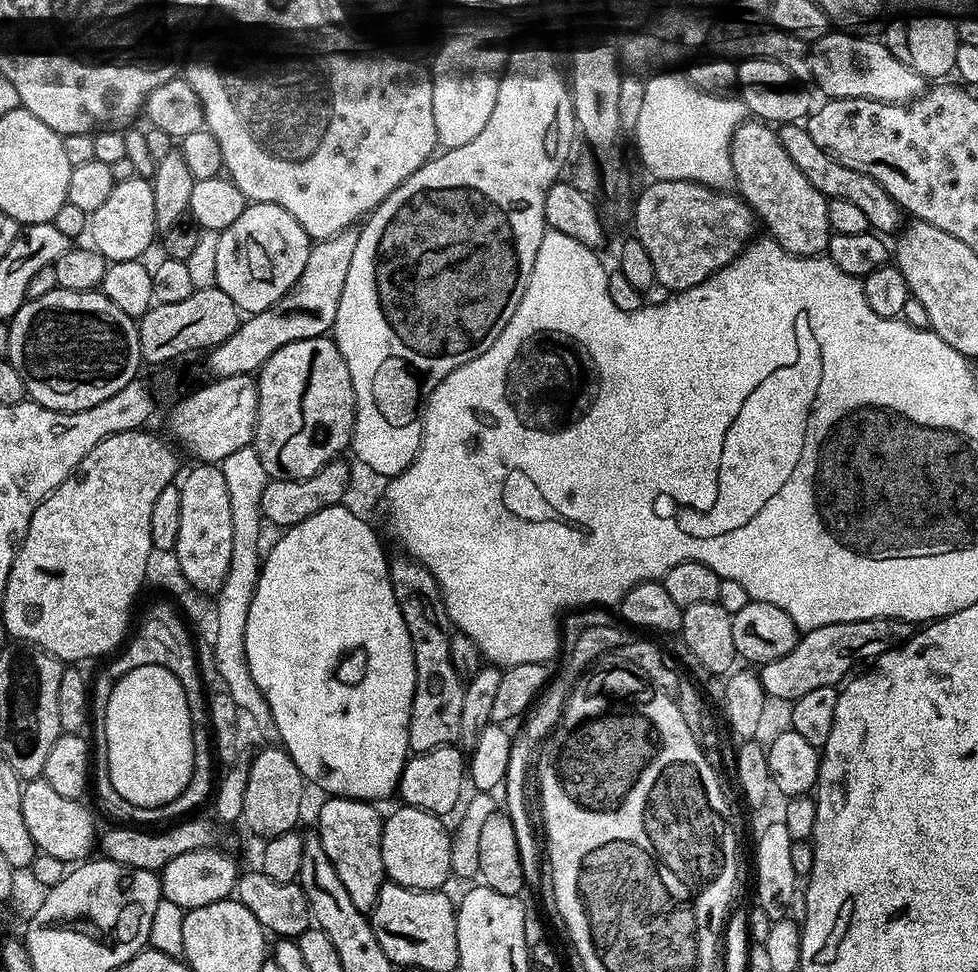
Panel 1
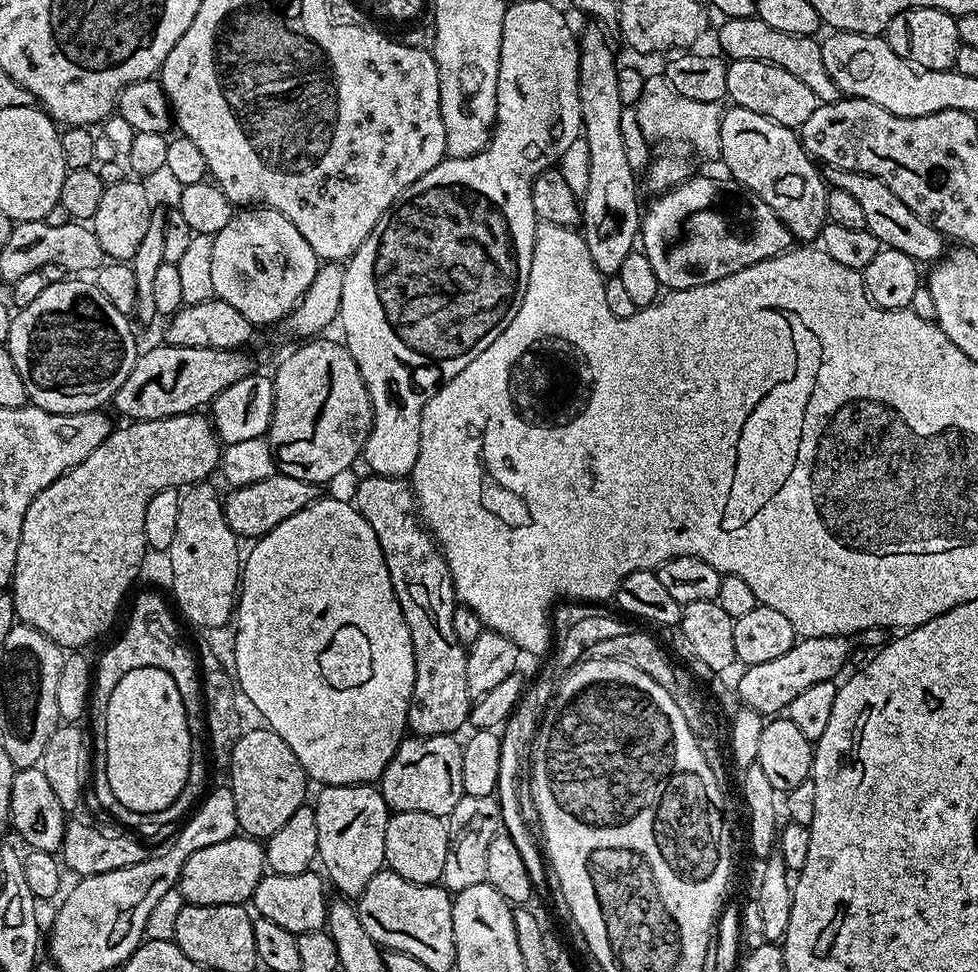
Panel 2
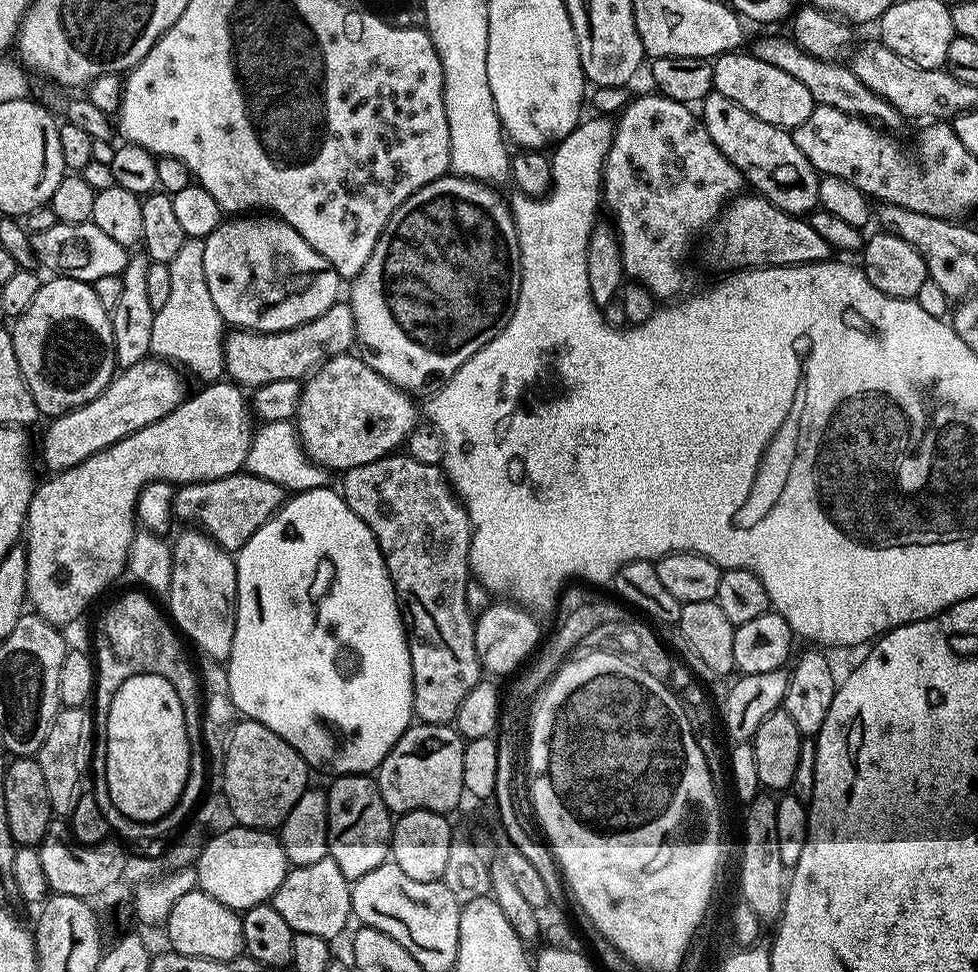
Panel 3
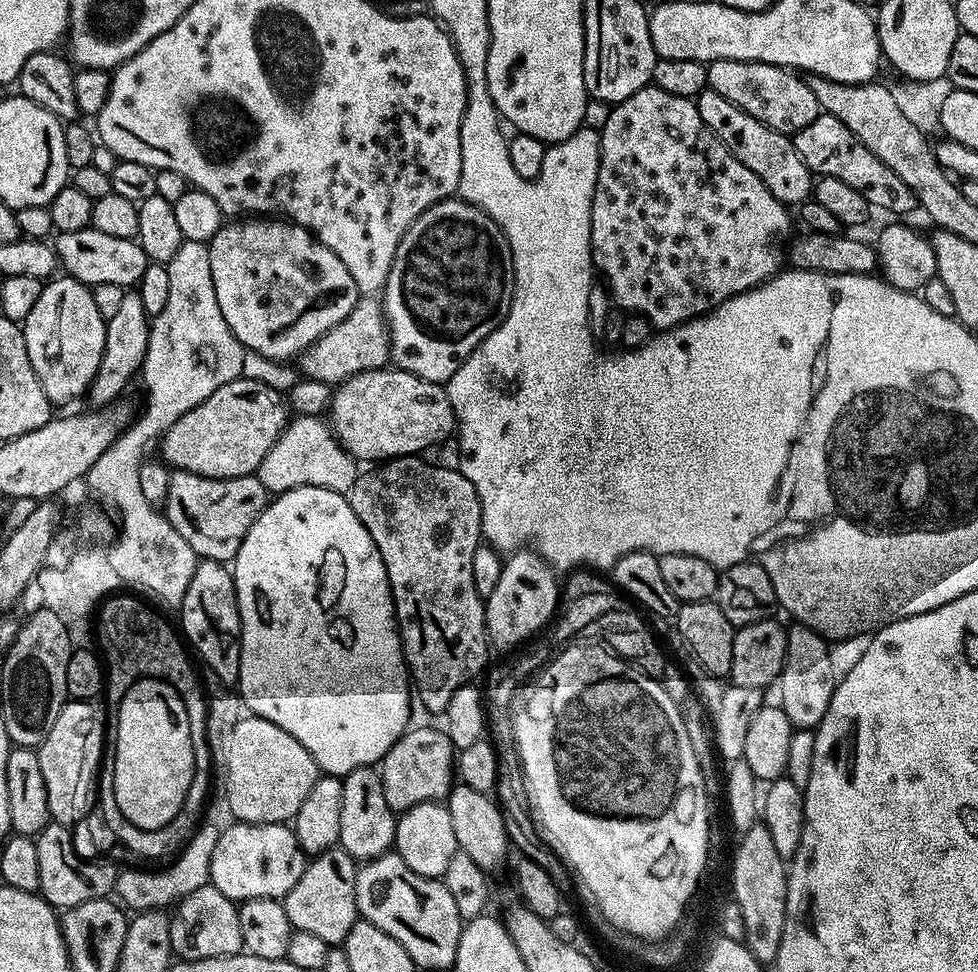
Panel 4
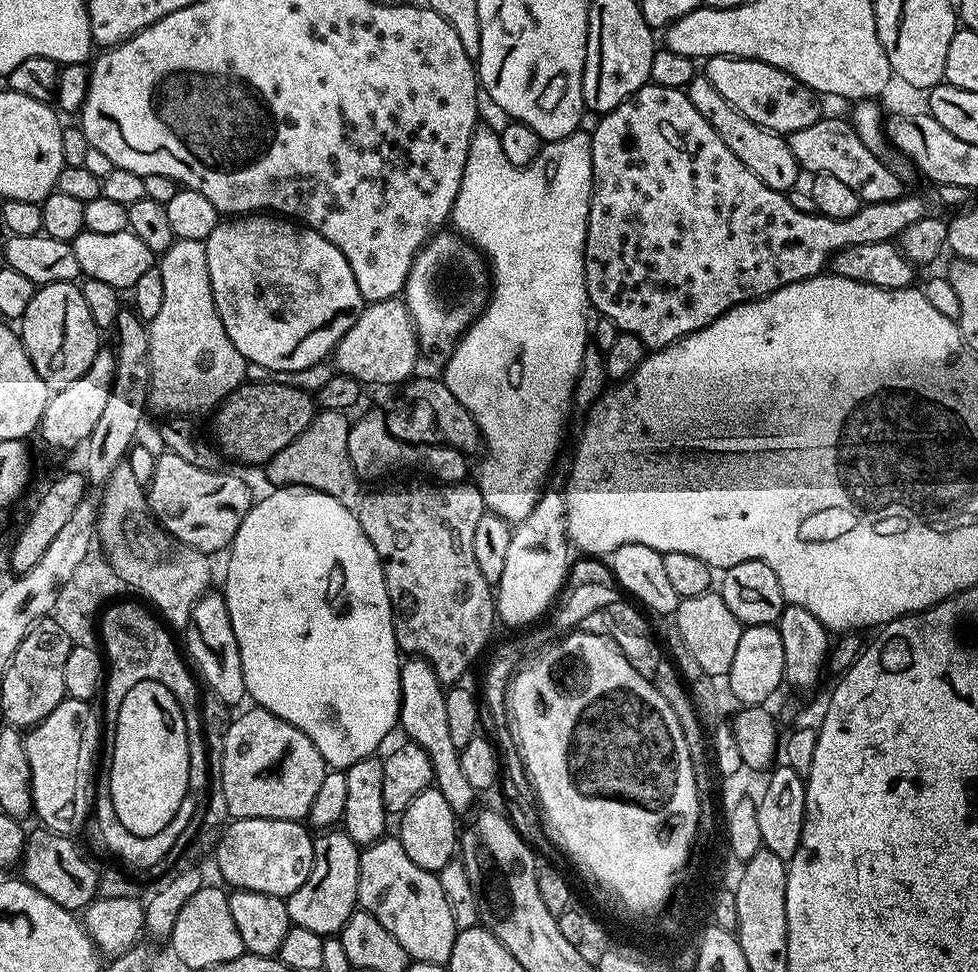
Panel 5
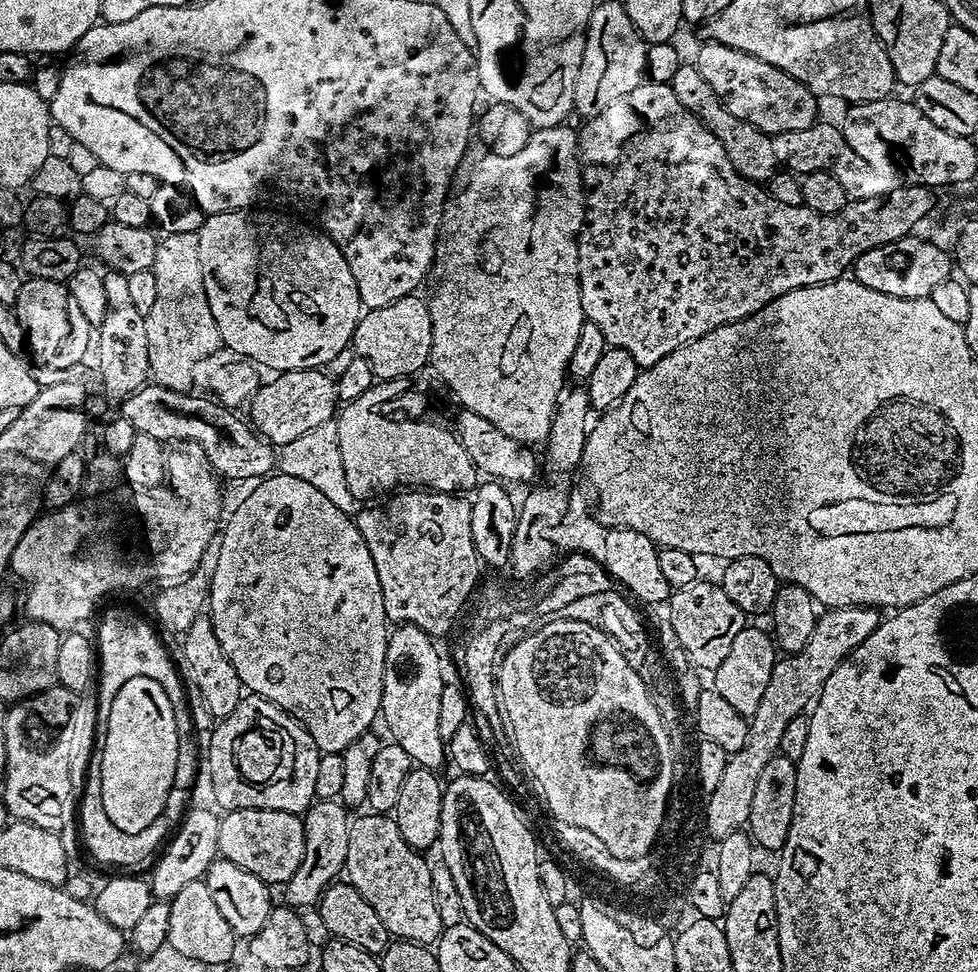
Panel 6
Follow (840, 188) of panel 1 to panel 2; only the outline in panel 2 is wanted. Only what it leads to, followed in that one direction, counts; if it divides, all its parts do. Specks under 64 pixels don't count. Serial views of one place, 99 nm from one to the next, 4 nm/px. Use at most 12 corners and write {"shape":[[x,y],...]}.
{"shape":[[825,167],[829,189],[854,194],[868,232],[924,266],[946,237],[886,182]]}

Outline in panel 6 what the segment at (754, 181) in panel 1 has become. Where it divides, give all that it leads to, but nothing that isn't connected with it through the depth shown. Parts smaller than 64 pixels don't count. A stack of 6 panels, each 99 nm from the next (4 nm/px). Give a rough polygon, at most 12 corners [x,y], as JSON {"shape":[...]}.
{"shape":[[681,63],[674,98],[722,142],[747,180],[771,182],[782,153],[734,118],[695,63]]}

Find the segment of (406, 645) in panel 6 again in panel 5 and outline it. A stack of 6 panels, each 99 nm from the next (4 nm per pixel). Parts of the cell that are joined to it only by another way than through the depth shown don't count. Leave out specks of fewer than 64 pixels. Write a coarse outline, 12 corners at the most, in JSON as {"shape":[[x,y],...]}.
{"shape":[[423,656],[401,663],[399,727],[426,750],[457,814],[478,792],[446,723],[445,685]]}

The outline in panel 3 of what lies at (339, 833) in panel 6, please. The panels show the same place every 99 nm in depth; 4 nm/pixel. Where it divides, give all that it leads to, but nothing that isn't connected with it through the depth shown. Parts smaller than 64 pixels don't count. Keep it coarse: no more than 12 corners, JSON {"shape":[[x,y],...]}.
{"shape":[[325,858],[293,867],[271,904],[293,932],[332,942],[350,881]]}

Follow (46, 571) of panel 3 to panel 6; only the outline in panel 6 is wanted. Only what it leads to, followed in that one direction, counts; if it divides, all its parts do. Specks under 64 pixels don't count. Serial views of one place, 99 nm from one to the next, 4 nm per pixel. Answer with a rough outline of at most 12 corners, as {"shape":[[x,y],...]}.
{"shape":[[299,368],[261,383],[250,423],[274,446],[338,412],[336,381]]}

